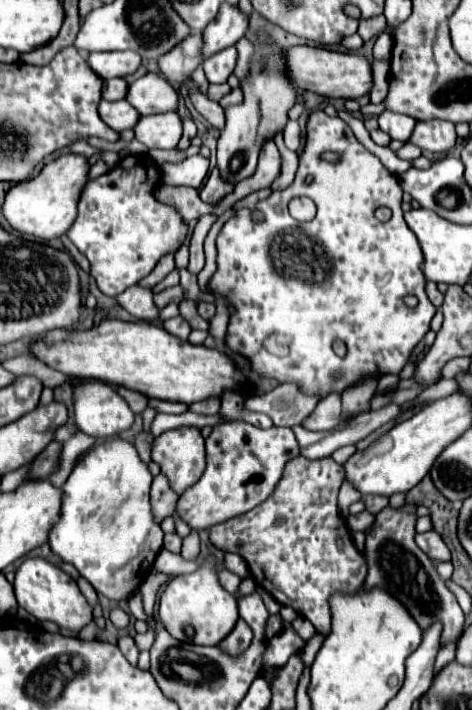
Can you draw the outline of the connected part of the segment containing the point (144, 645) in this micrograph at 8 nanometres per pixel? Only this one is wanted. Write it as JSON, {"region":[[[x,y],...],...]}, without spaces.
{"region":[[[146,623],[146,625],[148,625],[148,631],[146,631],[146,633],[138,633],[138,635],[134,637],[134,641],[136,641],[136,645],[138,645],[140,651],[150,649],[152,643],[154,643],[154,629],[150,627],[150,623]]]}

